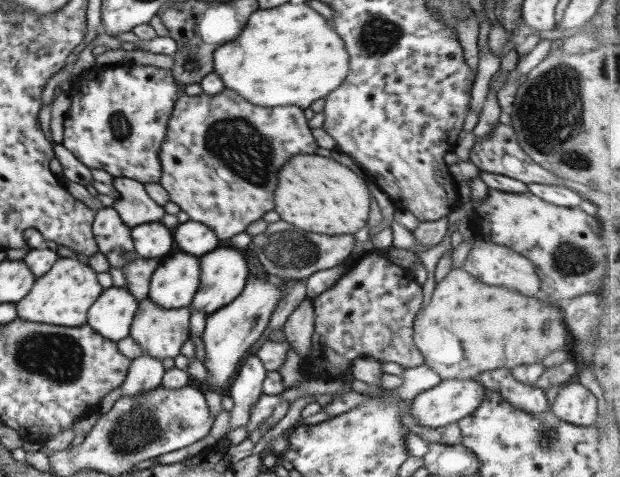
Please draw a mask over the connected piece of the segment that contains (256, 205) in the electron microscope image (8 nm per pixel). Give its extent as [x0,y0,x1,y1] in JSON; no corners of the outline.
[157,88,316,239]

